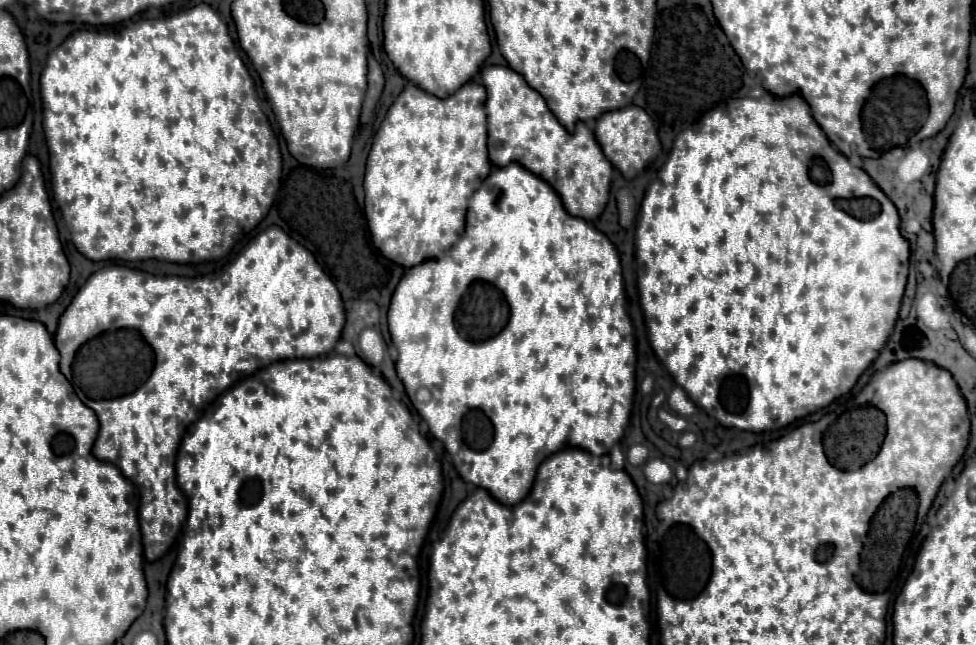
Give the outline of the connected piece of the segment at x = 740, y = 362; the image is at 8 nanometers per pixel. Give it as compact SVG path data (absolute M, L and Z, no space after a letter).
M766 92L760 98L738 98L732 100L728 106L720 108L720 110L710 110L706 112L696 124L692 124L688 130L680 132L674 140L674 148L672 154L667 159L666 164L658 174L658 180L654 180L644 196L642 208L640 208L640 218L638 218L638 230L636 230L636 264L638 264L638 292L640 292L640 300L642 300L642 308L644 308L644 316L646 316L646 324L650 330L650 342L652 348L656 352L656 356L662 360L662 364L674 374L676 382L686 390L686 394L698 404L702 406L712 418L716 418L720 424L724 426L732 426L732 428L740 428L740 430L750 430L750 432L764 432L764 430L776 430L782 426L792 424L798 418L804 418L824 406L828 406L830 402L834 402L836 398L844 396L846 392L852 390L852 386L856 384L856 380L860 378L860 374L876 360L876 356L880 354L884 342L888 340L898 312L900 312L900 302L904 296L904 288L906 288L906 280L908 280L908 262L910 262L910 244L908 240L902 236L900 232L900 216L896 206L892 204L892 200L874 184L874 180L858 166L852 166L848 162L848 158L830 144L830 140L826 138L826 134L822 136L822 128L818 126L818 122L812 118L810 108L806 104L806 100L800 94L792 94L786 98L778 98L770 92Z

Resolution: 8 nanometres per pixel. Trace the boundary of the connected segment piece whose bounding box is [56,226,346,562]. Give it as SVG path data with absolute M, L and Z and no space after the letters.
M272 226L266 228L262 234L258 234L248 246L239 253L235 260L224 266L219 272L208 276L152 276L148 272L140 272L128 266L106 266L92 274L88 282L78 290L72 304L66 308L58 322L56 330L56 346L60 350L60 370L62 374L72 382L76 388L80 400L90 406L98 420L100 420L100 432L94 442L94 456L98 460L110 462L122 470L122 474L138 486L140 490L140 528L142 528L142 542L144 542L144 556L146 560L160 558L174 542L176 534L182 528L182 522L188 516L188 498L176 484L176 452L182 440L182 434L190 422L196 422L204 408L224 390L234 386L238 380L254 374L258 370L258 360L264 362L278 362L278 360L290 360L290 358L316 358L322 354L328 354L334 350L336 342L342 336L342 328L346 322L344 306L338 288L328 278L328 274L322 270L322 266L316 262L314 254L306 250L302 244L298 244L292 236L288 236L282 228Z

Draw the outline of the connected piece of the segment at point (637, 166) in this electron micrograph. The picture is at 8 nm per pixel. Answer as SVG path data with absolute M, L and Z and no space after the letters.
M626 106L626 108L620 108L620 110L604 112L596 120L594 134L596 134L596 140L600 142L606 158L626 178L634 178L662 150L660 138L658 138L658 130L654 126L654 120L638 106Z

